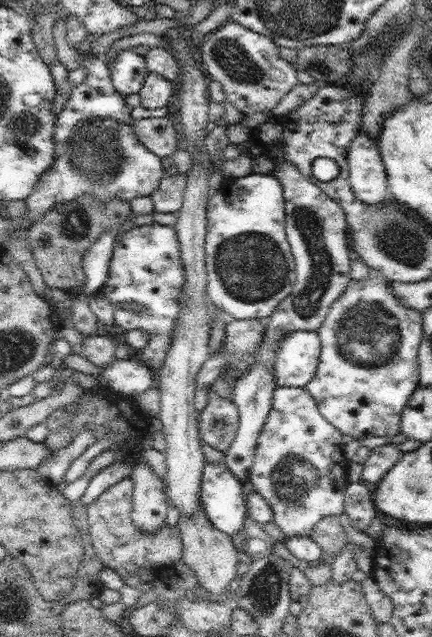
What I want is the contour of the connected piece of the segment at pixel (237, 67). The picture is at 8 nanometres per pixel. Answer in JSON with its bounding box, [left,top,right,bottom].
[198,21,299,118]

